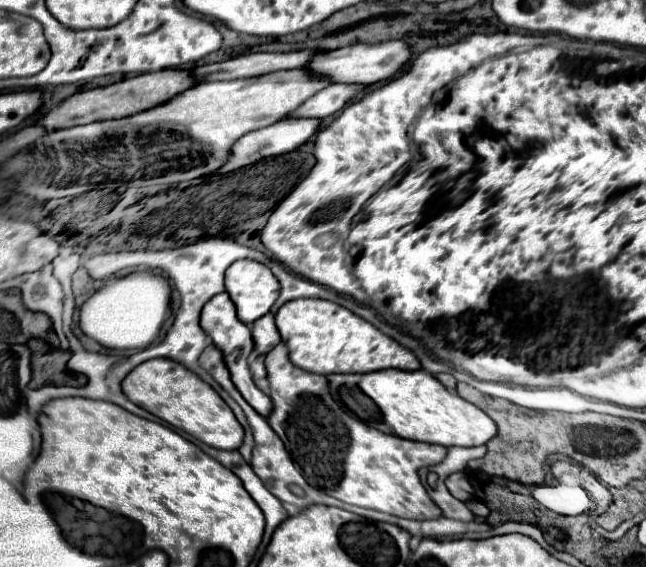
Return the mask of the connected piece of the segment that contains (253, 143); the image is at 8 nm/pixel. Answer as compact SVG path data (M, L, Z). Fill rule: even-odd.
M284 119L284 121L278 121L270 127L264 127L264 129L258 129L258 131L250 131L246 135L242 135L232 147L230 147L230 153L224 161L224 165L220 165L220 169L212 171L210 175L224 175L224 173L232 173L236 169L242 169L242 167L250 167L262 159L268 159L268 157L278 157L282 153L288 153L288 151L294 151L296 147L300 147L302 143L306 143L310 139L310 135L316 131L318 127L318 119Z

